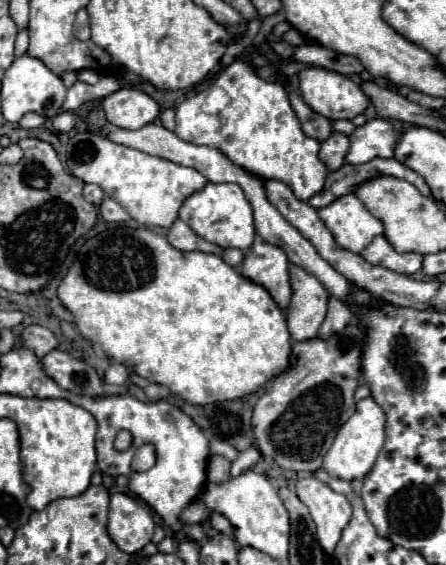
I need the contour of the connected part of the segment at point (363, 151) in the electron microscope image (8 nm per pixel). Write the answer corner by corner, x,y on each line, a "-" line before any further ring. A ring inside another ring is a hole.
375,118
355,128
349,140
351,140
351,148
345,156
345,162
365,164
367,160
373,158
393,158
397,132
387,120

